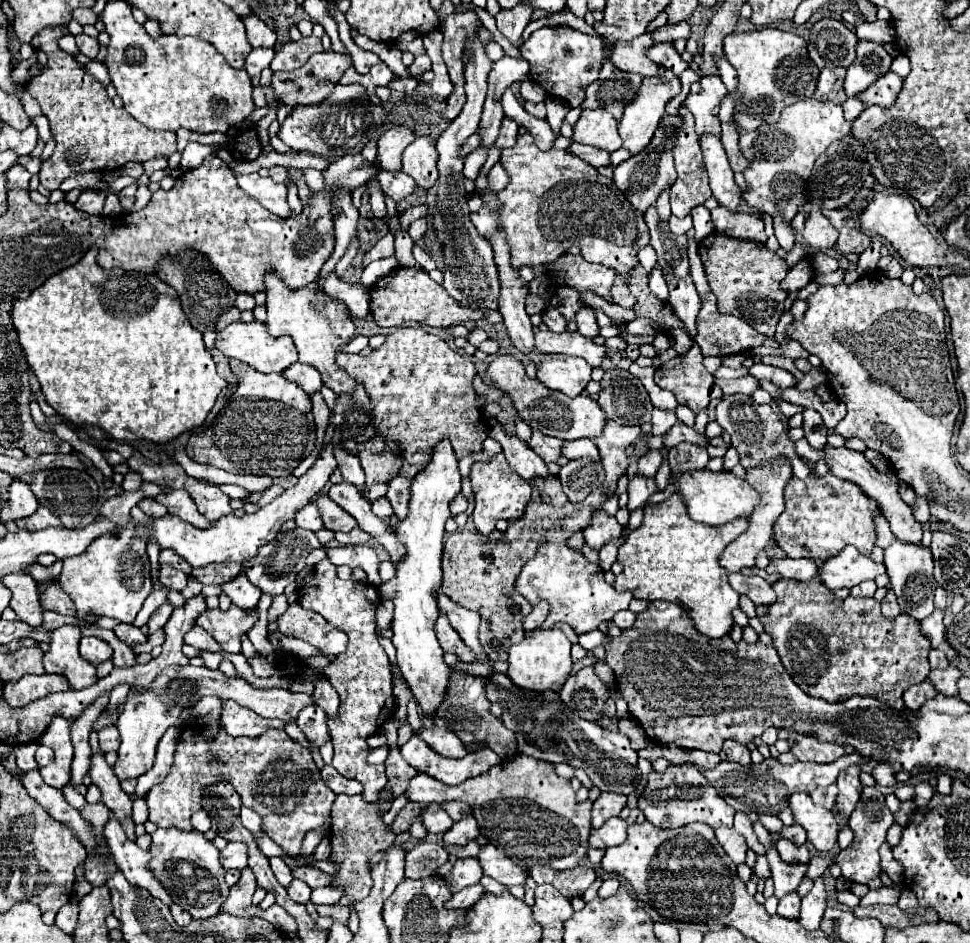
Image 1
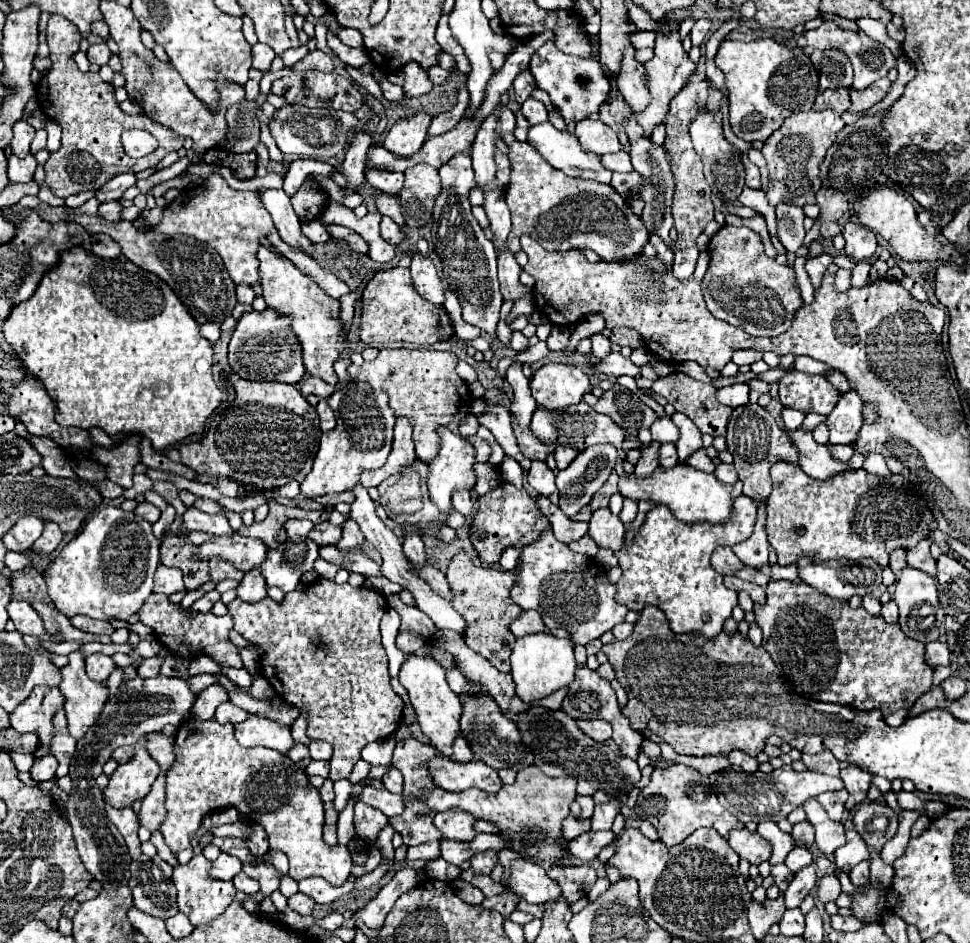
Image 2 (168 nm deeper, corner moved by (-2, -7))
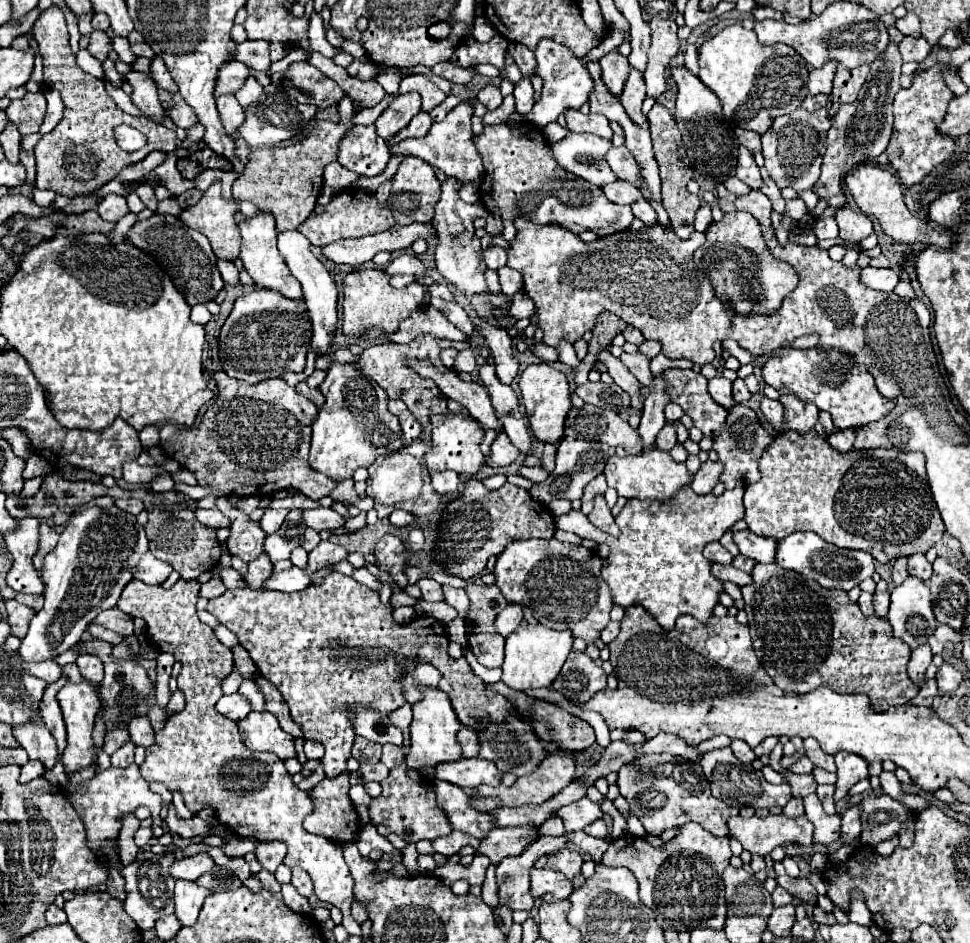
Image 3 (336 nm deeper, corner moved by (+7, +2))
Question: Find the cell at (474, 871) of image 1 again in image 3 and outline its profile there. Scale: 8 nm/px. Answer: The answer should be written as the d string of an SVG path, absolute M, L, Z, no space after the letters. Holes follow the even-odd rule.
M536 827L492 829L488 837L480 841L474 855L486 855L494 865L498 865L506 857L520 855L530 839L536 839Z

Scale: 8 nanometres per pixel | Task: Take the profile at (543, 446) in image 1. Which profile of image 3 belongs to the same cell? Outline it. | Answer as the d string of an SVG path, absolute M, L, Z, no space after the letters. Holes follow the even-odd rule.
M500 433L496 437L496 441L492 443L492 453L490 453L490 461L488 465L492 467L502 467L502 465L510 465L518 459L518 449L514 443L510 443L508 435Z

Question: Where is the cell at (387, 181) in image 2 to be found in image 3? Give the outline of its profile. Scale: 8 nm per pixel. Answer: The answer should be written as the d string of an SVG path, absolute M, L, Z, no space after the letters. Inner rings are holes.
M354 125L340 141L338 163L358 175L376 177L386 169L388 161L388 143L376 135L374 125Z

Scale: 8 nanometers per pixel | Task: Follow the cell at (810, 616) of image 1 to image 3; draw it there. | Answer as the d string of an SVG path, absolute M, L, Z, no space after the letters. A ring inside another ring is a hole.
M758 563L752 571L752 579L754 581L750 585L742 587L742 597L746 603L754 651L766 673L780 689L790 693L810 693L818 687L830 687L836 693L866 693L872 709L876 711L904 705L918 695L918 687L906 671L912 649L892 635L888 619L876 615L864 617L858 603L852 603L846 591L824 589L814 579L806 579L796 571L778 567L778 563Z

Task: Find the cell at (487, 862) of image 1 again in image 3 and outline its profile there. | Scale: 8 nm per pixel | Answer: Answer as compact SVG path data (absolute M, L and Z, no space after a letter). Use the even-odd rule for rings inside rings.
M530 869L530 893L534 899L540 899L542 895L550 893L556 899L568 899L572 893L572 881L566 879L558 871L548 869Z

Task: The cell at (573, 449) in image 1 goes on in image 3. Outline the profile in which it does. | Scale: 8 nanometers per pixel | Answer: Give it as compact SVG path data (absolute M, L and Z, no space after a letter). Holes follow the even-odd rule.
M546 443L546 449L544 449L544 455L542 455L542 465L546 471L554 471L554 457L556 457L556 443Z

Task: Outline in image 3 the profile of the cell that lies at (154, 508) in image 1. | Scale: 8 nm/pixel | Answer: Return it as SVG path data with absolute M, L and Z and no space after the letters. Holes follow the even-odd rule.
M116 499L116 505L118 505L122 511L134 513L134 515L138 515L138 513L144 509L144 503L142 503L140 499Z

